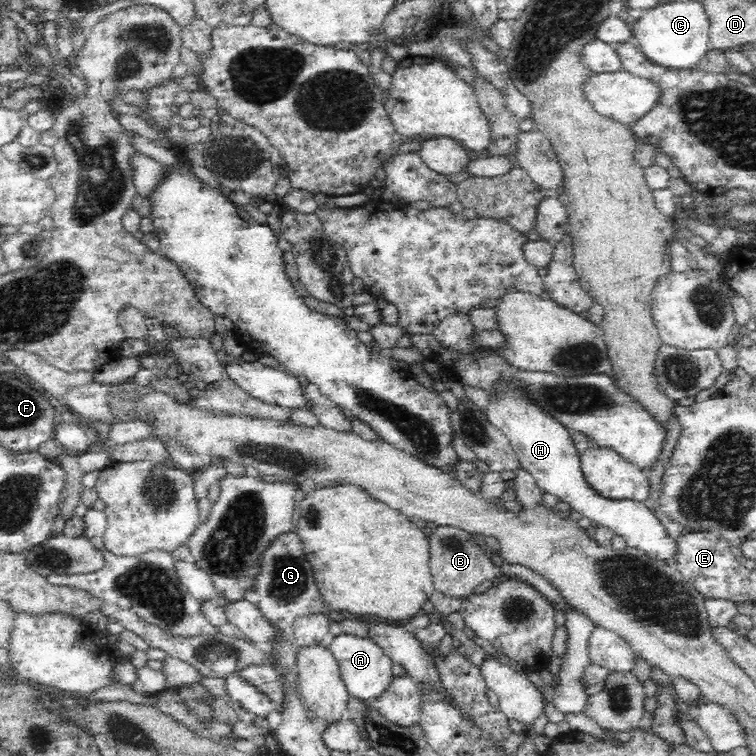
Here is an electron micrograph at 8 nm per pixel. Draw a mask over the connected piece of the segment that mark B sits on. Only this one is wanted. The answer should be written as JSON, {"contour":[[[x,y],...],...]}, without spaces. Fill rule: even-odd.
{"contour":[[[433,527],[433,531],[429,534],[429,545],[431,555],[429,568],[432,573],[433,587],[446,596],[465,599],[475,593],[478,584],[502,577],[502,569],[487,556],[472,534],[461,528]]]}

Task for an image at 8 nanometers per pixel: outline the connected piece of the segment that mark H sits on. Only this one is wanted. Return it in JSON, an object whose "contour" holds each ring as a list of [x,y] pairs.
{"contour":[[[501,373],[496,380],[492,380],[487,393],[488,421],[506,435],[516,453],[520,470],[530,472],[544,493],[558,496],[562,502],[568,502],[573,510],[581,512],[591,522],[596,522],[597,526],[609,528],[614,534],[623,536],[628,547],[637,548],[653,560],[677,564],[677,540],[668,536],[666,528],[650,508],[640,501],[614,500],[602,496],[588,484],[581,469],[581,455],[572,440],[571,431],[548,413],[548,410],[531,396],[531,392],[527,392],[526,383]]]}

